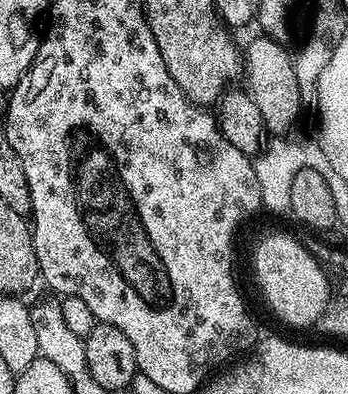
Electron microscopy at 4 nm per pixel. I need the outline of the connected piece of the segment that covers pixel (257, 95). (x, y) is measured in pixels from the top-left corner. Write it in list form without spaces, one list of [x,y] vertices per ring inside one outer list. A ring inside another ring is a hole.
[[[265,33],[259,36],[259,39],[252,40],[244,47],[244,87],[260,108],[260,117],[264,117],[267,132],[278,133],[282,131],[281,127],[289,125],[290,115],[301,113],[304,86],[297,80],[295,56],[291,53],[289,55],[279,40],[271,39]]]

